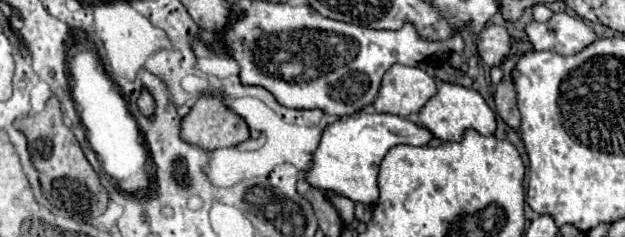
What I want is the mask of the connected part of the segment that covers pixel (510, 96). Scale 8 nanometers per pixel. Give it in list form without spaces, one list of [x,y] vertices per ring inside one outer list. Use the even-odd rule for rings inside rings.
[[[516,55],[504,63],[504,67],[502,67],[504,81],[500,85],[496,85],[496,93],[494,93],[494,103],[496,103],[498,115],[504,119],[506,125],[510,125],[516,131],[520,131],[520,111],[516,107],[516,91],[512,91],[512,81],[508,79],[508,71],[514,67],[518,57],[520,55]]]

